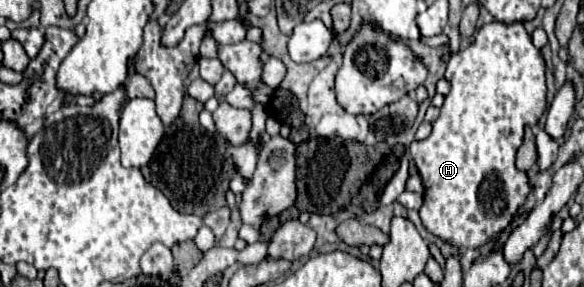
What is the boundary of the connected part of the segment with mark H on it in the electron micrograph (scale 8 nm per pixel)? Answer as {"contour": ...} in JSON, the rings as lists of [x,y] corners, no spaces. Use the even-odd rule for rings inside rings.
{"contour":[[[495,20],[479,28],[469,48],[451,56],[445,78],[451,80],[451,92],[445,96],[441,116],[433,122],[427,138],[411,142],[411,156],[425,186],[419,216],[431,234],[455,248],[481,248],[511,222],[531,192],[527,172],[515,166],[515,152],[523,142],[525,126],[535,126],[547,110],[545,60],[541,50],[531,44],[521,22],[505,24]]]}

